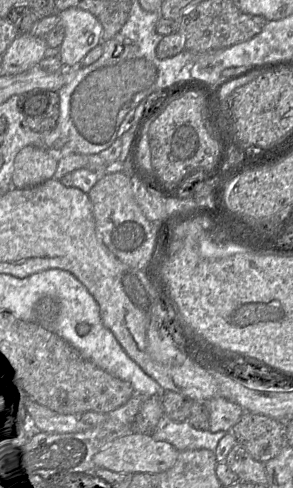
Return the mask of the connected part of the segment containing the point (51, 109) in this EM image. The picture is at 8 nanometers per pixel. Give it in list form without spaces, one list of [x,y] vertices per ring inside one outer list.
[[[33,90],[23,94],[14,95],[10,97],[10,99],[14,97],[20,99],[18,105],[21,105],[21,111],[25,115],[25,121],[27,121],[24,123],[27,123],[27,125],[25,126],[27,126],[29,130],[31,130],[34,133],[44,133],[55,128],[59,116],[59,96],[57,91]]]

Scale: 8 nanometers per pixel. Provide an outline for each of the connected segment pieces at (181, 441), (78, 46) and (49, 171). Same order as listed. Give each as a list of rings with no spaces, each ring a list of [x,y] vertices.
[[[164,413],[157,428],[151,433],[151,436],[156,440],[171,444],[178,452],[189,449],[208,449],[215,451],[220,439],[227,432],[198,430],[191,426],[187,420],[175,422],[169,419]]]
[[[68,8],[59,12],[58,23],[64,29],[64,39],[58,49],[62,65],[81,68],[85,55],[101,42],[101,23],[90,12],[79,8]]]
[[[33,146],[22,148],[14,159],[11,186],[22,189],[36,186],[54,177],[57,161]]]

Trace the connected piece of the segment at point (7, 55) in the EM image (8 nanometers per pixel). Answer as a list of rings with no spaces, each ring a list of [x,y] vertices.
[[[19,34],[1,56],[2,75],[16,75],[36,66],[45,57],[47,43],[32,34]]]

